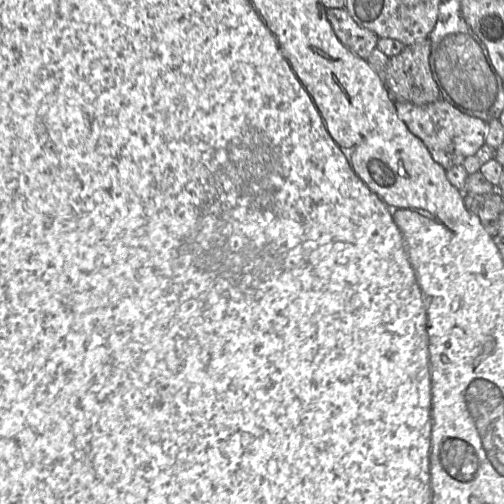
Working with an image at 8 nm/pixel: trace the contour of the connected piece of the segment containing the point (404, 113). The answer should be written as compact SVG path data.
M443 99L425 105L395 101L395 107L409 131L423 141L433 159L445 170L462 165L467 157L475 155L485 144L488 122L464 114Z

